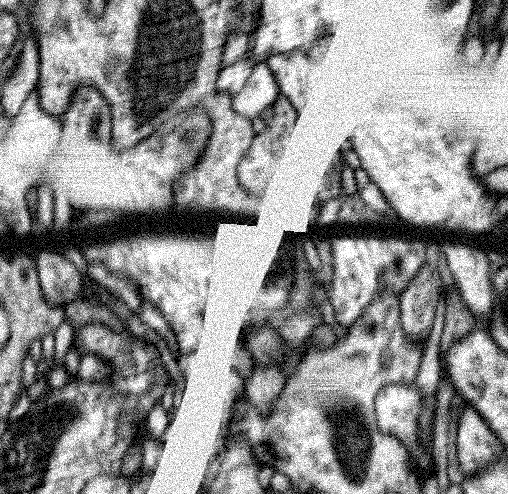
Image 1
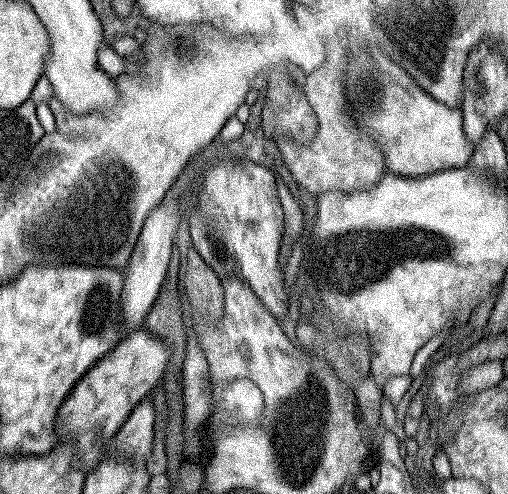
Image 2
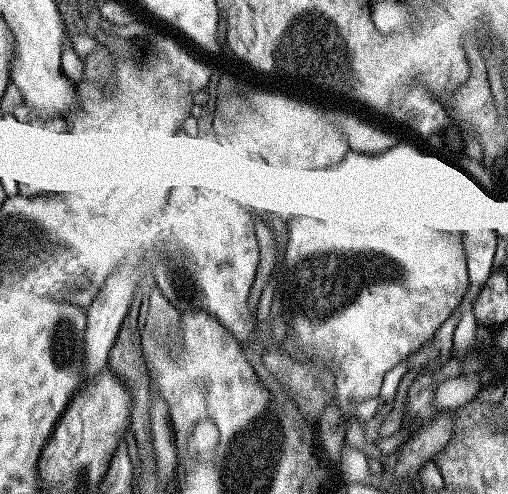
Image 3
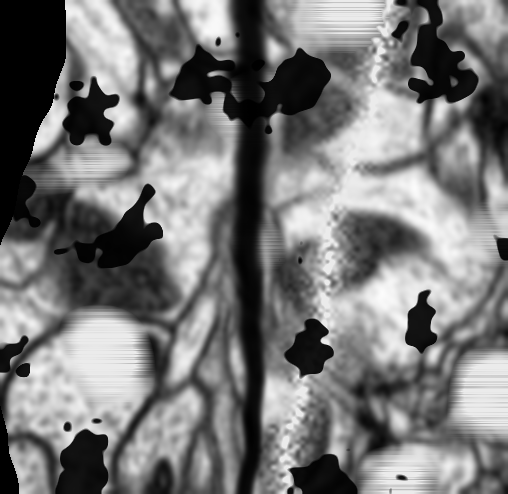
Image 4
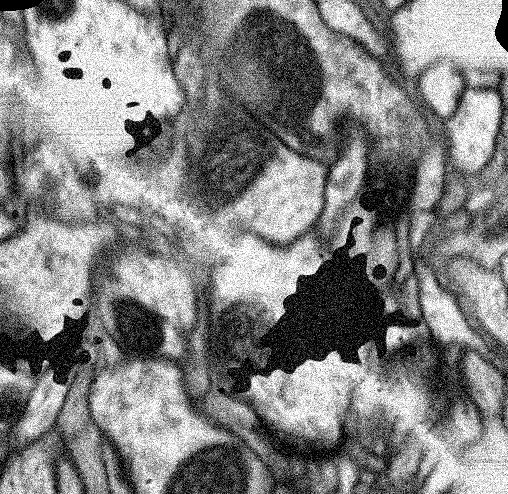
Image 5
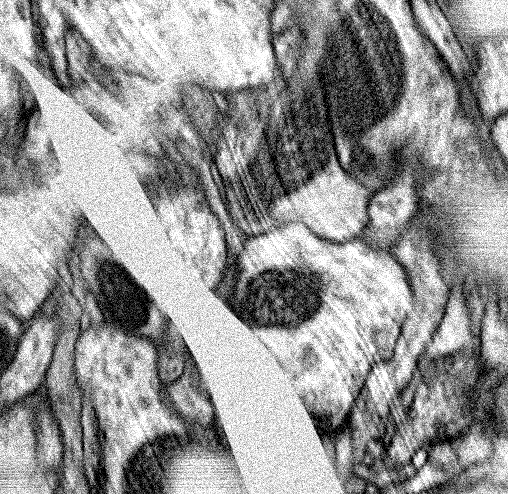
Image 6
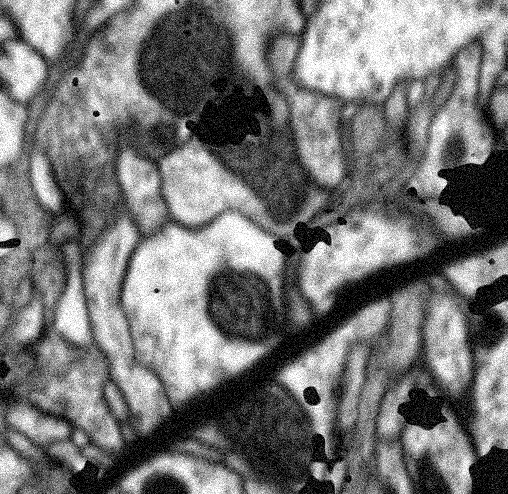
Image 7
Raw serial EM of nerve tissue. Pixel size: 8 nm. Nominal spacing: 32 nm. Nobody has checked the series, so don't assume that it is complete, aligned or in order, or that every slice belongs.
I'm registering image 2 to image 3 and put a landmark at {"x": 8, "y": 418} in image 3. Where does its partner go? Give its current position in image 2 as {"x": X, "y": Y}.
{"x": 26, "y": 379}

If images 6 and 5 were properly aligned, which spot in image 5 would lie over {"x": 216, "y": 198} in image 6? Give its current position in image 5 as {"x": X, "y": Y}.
{"x": 165, "y": 242}

